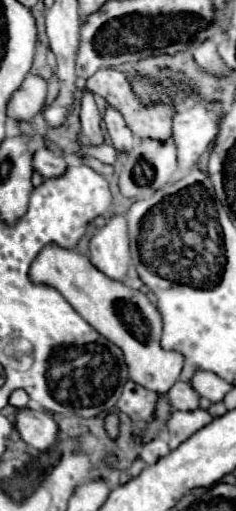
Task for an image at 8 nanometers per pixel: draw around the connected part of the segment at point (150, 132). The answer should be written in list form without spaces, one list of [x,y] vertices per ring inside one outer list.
[[[102,68],[94,74],[94,92],[100,94],[114,110],[118,110],[128,128],[132,130],[134,136],[138,138],[154,138],[160,142],[166,142],[172,134],[170,134],[170,126],[172,126],[172,116],[176,110],[176,100],[174,102],[144,102],[136,92],[134,92],[134,80],[138,78],[138,72],[120,72],[120,70],[112,70],[112,68]]]

